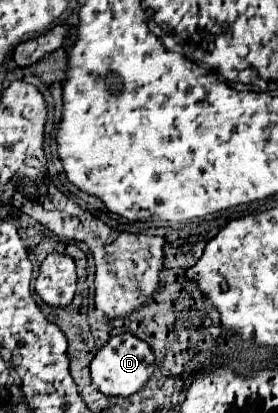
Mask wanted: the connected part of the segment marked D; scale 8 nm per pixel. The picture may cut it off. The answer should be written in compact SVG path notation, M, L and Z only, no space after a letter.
M131 333L117 335L109 339L91 361L91 383L99 389L99 393L109 397L131 397L135 395L153 375L155 371L155 355L151 347L137 339Z

